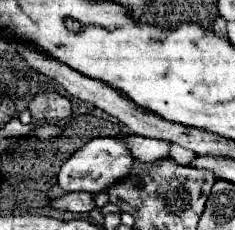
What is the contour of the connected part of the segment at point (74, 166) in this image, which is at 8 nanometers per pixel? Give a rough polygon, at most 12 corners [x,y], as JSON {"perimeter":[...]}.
{"perimeter":[[98,137],[60,169],[64,191],[102,191],[128,171],[126,143]]}

